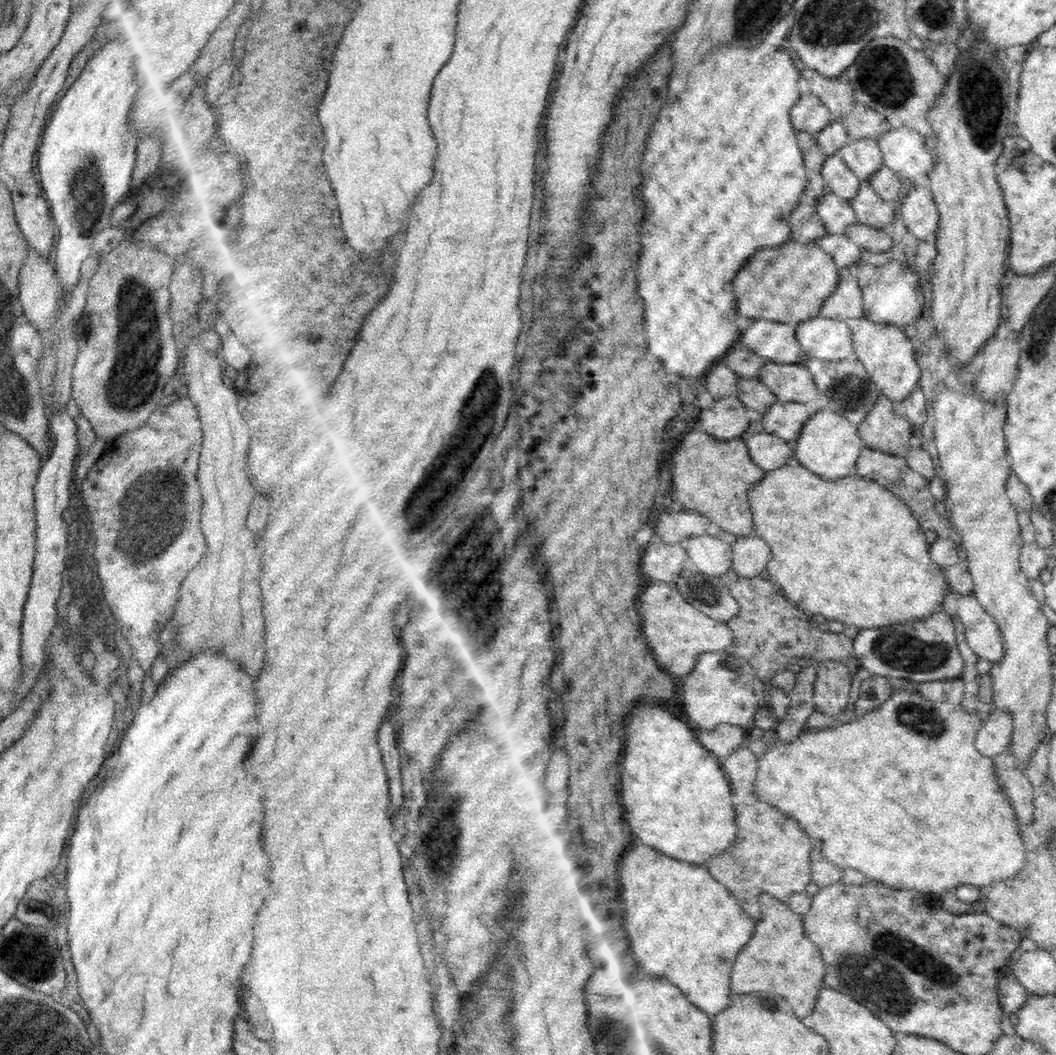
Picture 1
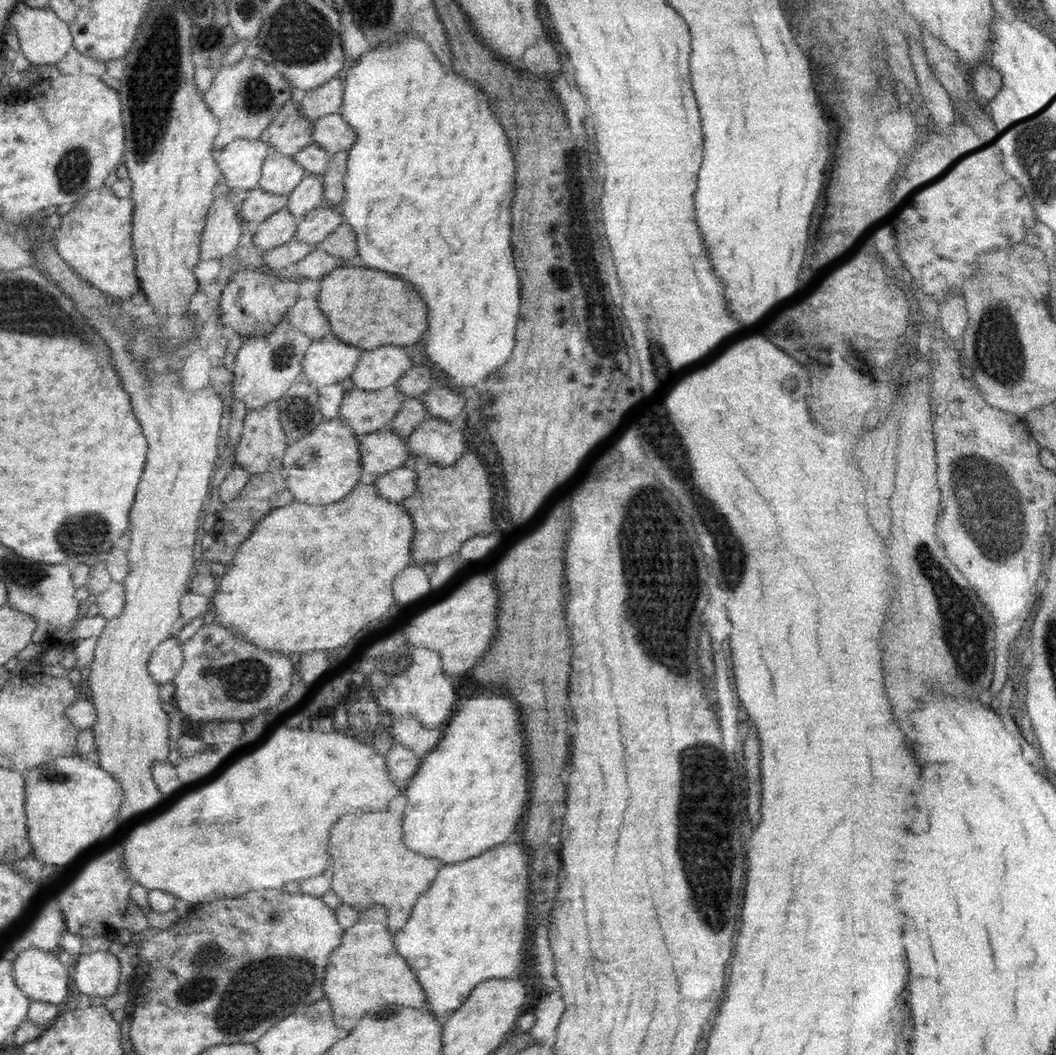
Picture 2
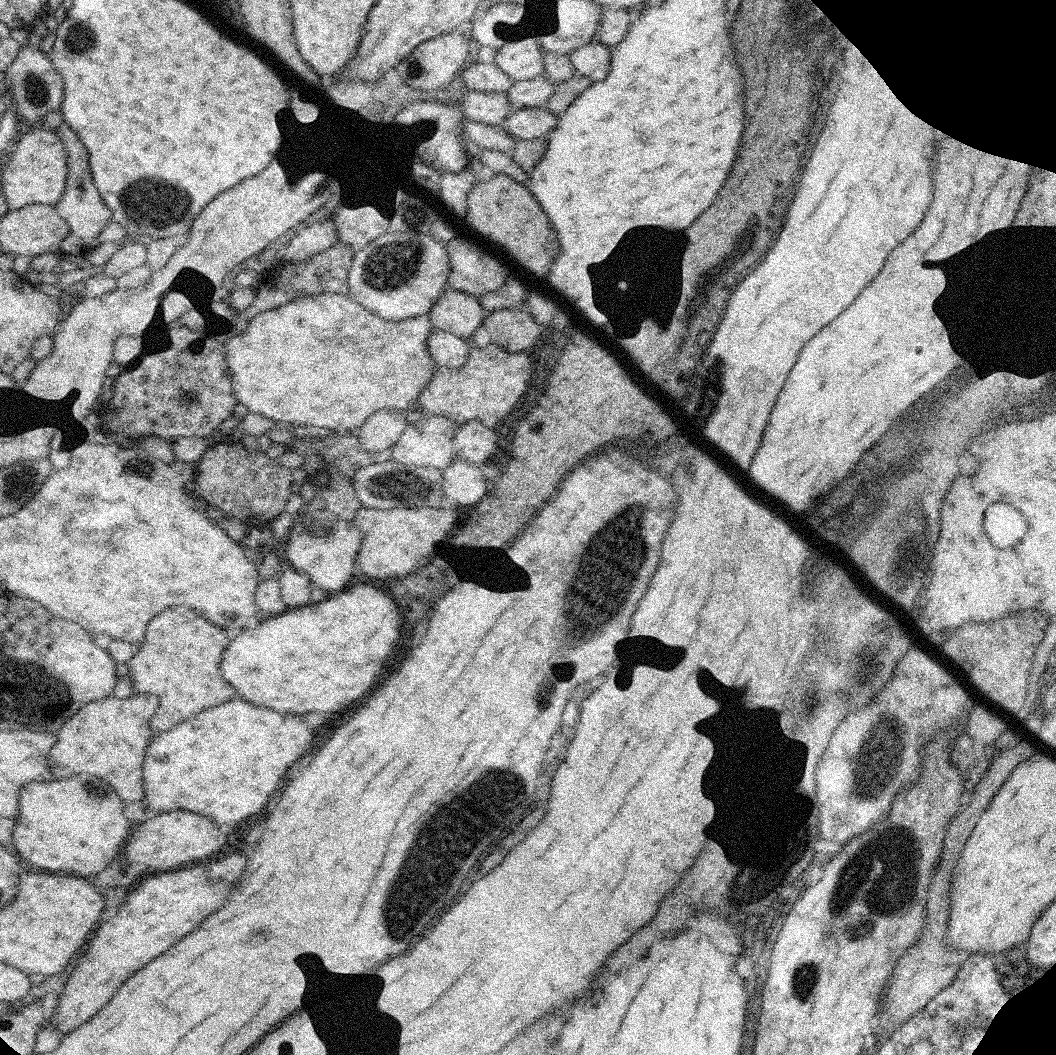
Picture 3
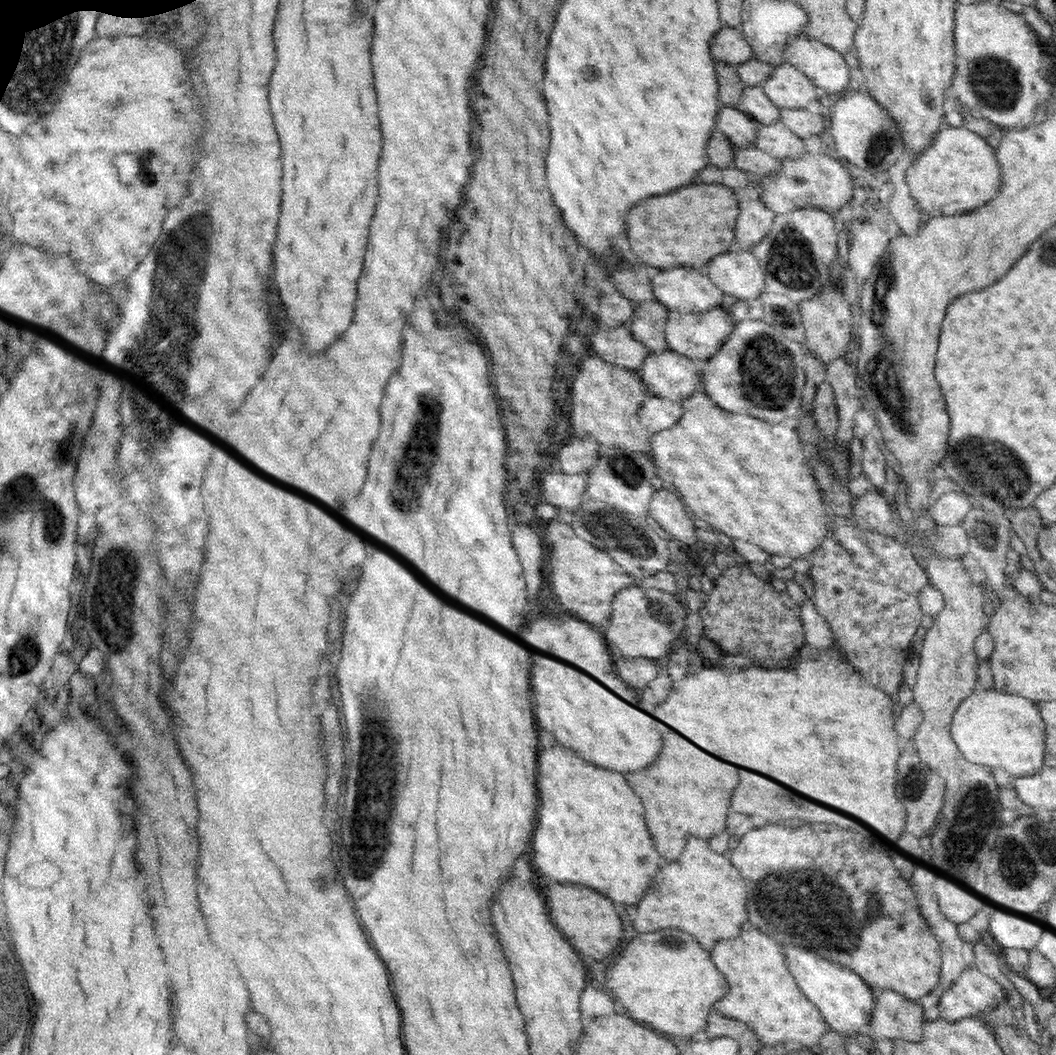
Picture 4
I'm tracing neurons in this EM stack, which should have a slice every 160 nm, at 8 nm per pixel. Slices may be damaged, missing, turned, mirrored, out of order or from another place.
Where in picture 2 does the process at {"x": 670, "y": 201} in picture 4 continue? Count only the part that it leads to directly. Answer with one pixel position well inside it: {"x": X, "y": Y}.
{"x": 363, "y": 309}

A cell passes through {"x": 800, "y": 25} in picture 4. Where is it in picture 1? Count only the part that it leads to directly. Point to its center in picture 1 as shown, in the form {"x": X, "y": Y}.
{"x": 865, "y": 122}

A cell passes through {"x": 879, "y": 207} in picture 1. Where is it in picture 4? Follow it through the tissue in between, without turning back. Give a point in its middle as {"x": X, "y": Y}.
{"x": 777, "y": 139}

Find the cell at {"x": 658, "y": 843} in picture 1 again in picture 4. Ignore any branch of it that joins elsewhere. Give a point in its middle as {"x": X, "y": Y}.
{"x": 585, "y": 692}

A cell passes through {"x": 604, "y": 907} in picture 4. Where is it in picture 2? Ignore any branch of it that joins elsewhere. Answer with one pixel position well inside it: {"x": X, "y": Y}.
{"x": 488, "y": 1017}

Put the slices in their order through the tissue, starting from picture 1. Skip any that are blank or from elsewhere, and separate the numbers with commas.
1, 2, 3, 4

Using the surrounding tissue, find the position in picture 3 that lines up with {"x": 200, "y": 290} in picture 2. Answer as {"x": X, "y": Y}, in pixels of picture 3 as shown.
{"x": 371, "y": 110}

